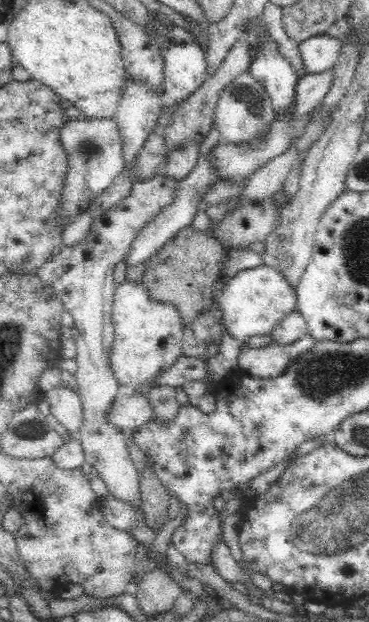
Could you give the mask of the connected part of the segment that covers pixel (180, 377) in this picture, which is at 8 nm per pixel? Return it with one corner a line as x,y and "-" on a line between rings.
182,355
169,369
161,371
155,377
151,387
167,384
175,388
189,380
201,380
205,375
207,375
207,360

